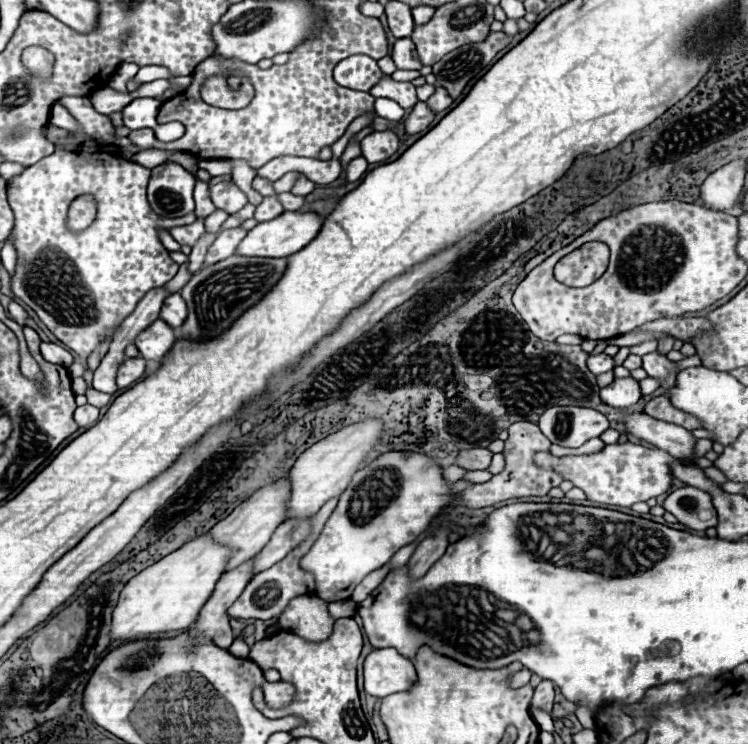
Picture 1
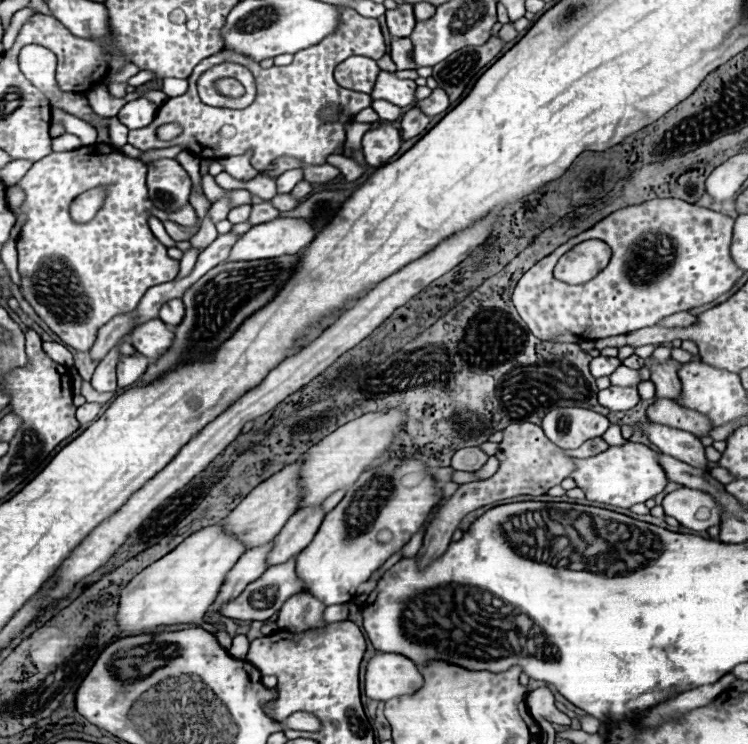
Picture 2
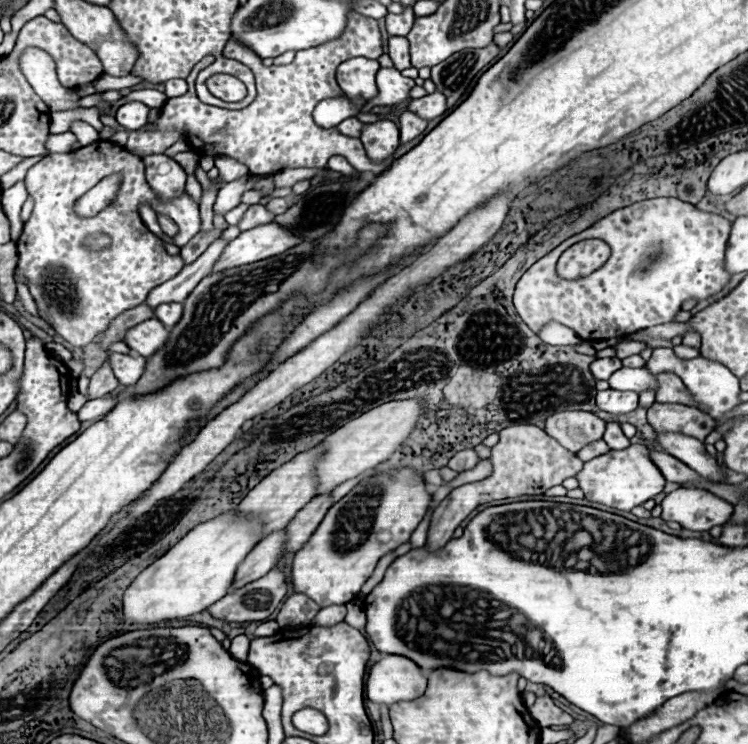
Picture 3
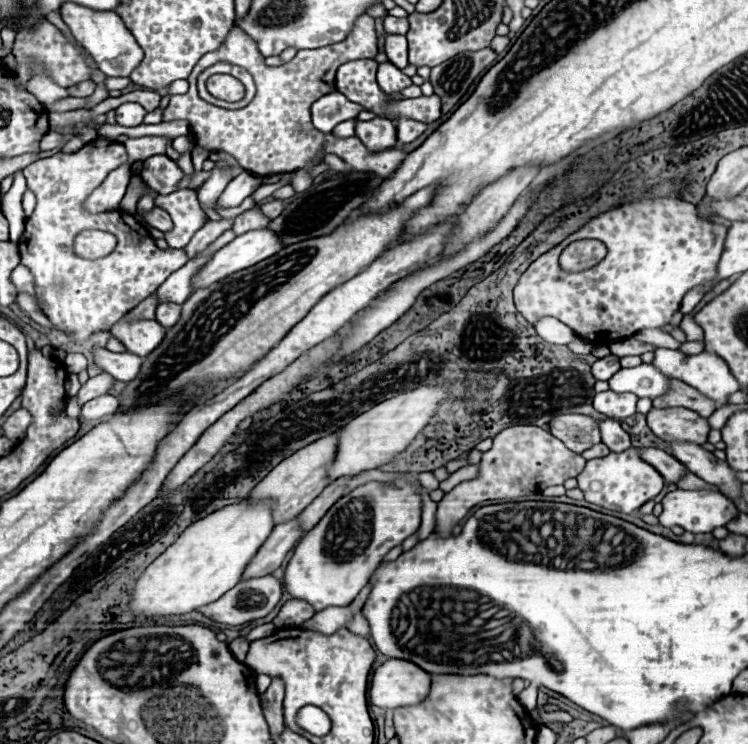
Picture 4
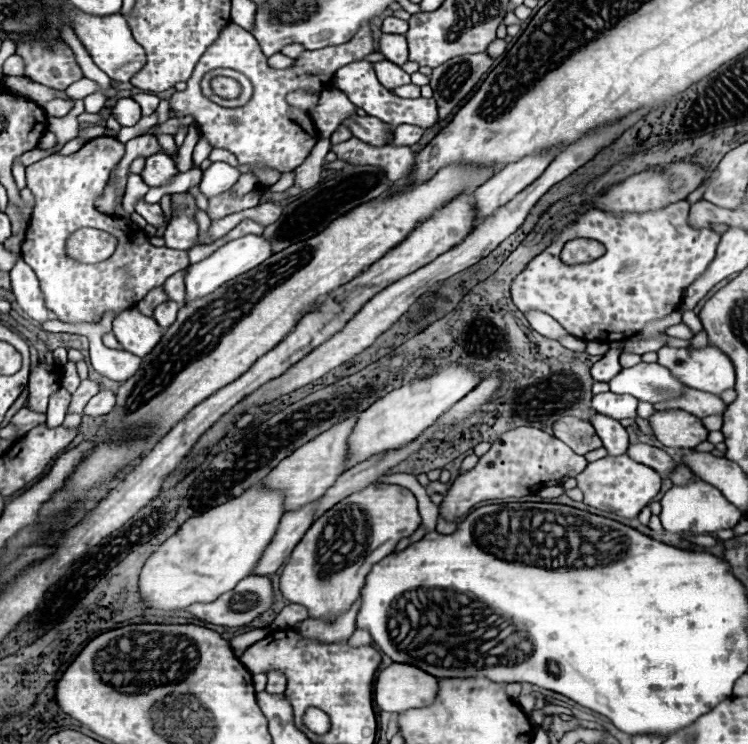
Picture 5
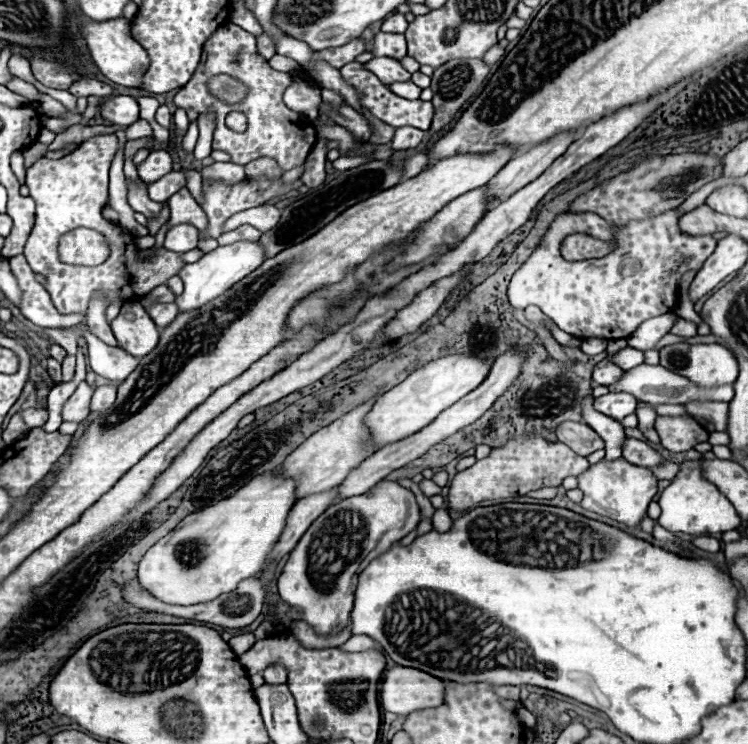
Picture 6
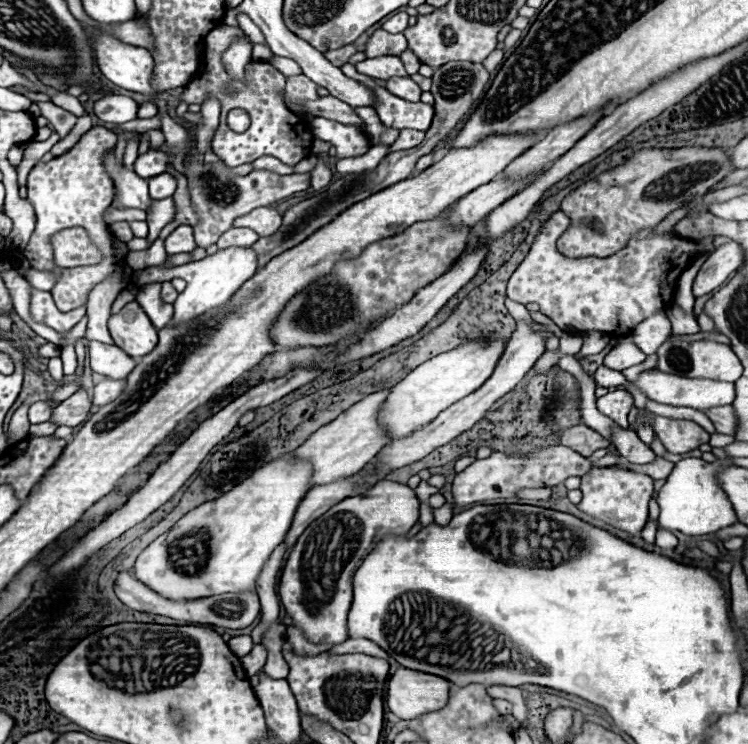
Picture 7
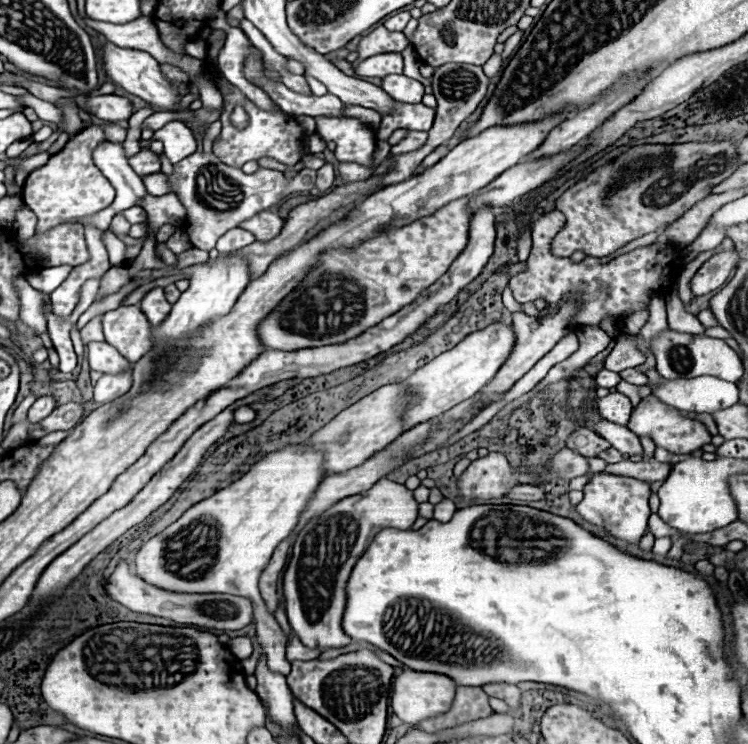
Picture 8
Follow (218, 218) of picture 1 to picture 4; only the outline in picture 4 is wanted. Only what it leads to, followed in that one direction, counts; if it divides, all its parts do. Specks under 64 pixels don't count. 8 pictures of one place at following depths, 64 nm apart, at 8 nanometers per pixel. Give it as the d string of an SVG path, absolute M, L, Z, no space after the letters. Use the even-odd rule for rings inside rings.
M242 172L238 174L222 192L218 204L228 208L228 206L238 206L246 196L250 196L258 186L262 184L262 178L258 174L250 174L250 172Z

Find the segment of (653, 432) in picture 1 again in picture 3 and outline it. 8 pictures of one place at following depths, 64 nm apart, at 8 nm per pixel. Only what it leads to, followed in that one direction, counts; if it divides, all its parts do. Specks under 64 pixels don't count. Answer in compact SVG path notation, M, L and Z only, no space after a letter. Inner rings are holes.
M658 434L658 442L668 454L678 458L686 466L690 466L702 478L712 480L712 482L720 482L720 484L724 482L724 466L720 466L706 452L702 442L698 442L690 436L682 436L682 434Z

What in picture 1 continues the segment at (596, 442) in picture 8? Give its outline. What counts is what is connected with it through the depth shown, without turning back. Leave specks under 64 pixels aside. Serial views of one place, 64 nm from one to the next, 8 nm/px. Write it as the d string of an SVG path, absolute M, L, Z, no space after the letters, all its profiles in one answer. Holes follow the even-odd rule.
M580 406L548 408L542 414L538 426L550 438L552 444L566 448L578 448L586 440L596 438L610 428L608 418L604 414Z

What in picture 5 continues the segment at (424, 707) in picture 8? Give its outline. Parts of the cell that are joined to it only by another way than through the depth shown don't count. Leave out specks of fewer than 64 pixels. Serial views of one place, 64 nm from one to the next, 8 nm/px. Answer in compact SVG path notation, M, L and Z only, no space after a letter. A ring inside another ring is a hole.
M390 664L380 670L374 684L374 700L384 712L406 712L434 704L438 696L438 678L416 666Z

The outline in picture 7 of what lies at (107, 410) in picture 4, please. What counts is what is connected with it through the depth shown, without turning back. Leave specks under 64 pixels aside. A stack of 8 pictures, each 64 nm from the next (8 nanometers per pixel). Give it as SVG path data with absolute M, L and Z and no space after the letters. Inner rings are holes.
M106 378L106 380L98 382L98 384L94 386L94 404L96 404L96 406L110 404L114 398L118 398L118 394L122 394L124 388L126 388L126 380Z

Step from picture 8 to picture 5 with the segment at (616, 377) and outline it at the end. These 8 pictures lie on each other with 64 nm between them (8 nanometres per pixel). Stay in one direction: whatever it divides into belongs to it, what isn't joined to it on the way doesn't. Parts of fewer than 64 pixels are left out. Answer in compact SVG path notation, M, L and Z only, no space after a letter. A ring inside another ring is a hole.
M612 342L610 350L604 354L604 358L598 360L592 366L592 378L596 382L610 382L622 370L622 366L618 364L618 356L622 352L622 344L624 342Z

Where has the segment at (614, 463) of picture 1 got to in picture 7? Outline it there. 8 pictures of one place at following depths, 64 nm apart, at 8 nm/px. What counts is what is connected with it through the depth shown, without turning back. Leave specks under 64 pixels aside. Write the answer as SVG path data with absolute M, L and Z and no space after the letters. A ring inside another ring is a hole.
M592 468L588 474L582 476L580 486L584 498L578 504L582 512L588 516L602 520L604 524L618 528L630 536L642 532L648 522L648 500L654 494L654 480L644 474L634 474L620 468Z

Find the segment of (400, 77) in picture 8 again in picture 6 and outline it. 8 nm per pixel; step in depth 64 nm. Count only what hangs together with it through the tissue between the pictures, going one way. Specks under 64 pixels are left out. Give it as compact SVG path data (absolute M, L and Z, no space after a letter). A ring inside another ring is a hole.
M394 82L394 84L390 84L390 90L394 92L394 94L398 94L398 96L402 96L402 98L406 98L406 100L418 100L420 98L420 88L416 86L416 84L412 84L412 82Z

